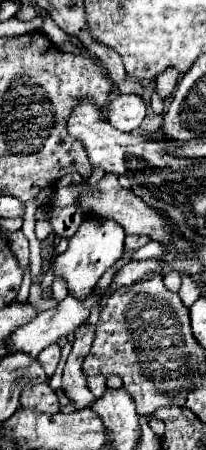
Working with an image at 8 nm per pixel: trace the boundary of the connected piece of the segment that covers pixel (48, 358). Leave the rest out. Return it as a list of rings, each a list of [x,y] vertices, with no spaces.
[[[56,343],[50,345],[50,347],[46,347],[46,349],[38,355],[38,361],[42,363],[42,367],[44,367],[44,371],[46,371],[48,377],[54,375],[56,365],[58,365],[58,359],[60,359],[60,347],[58,347]]]

